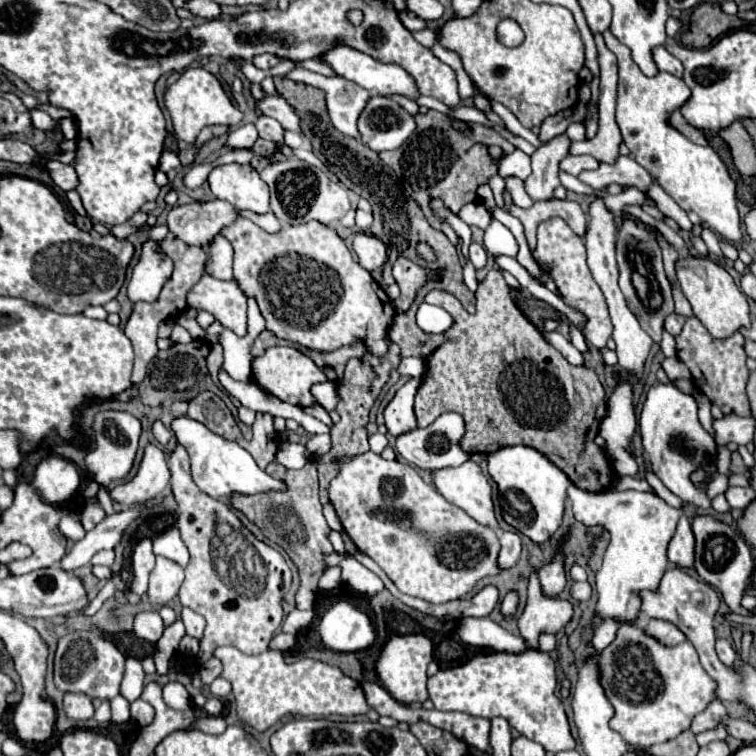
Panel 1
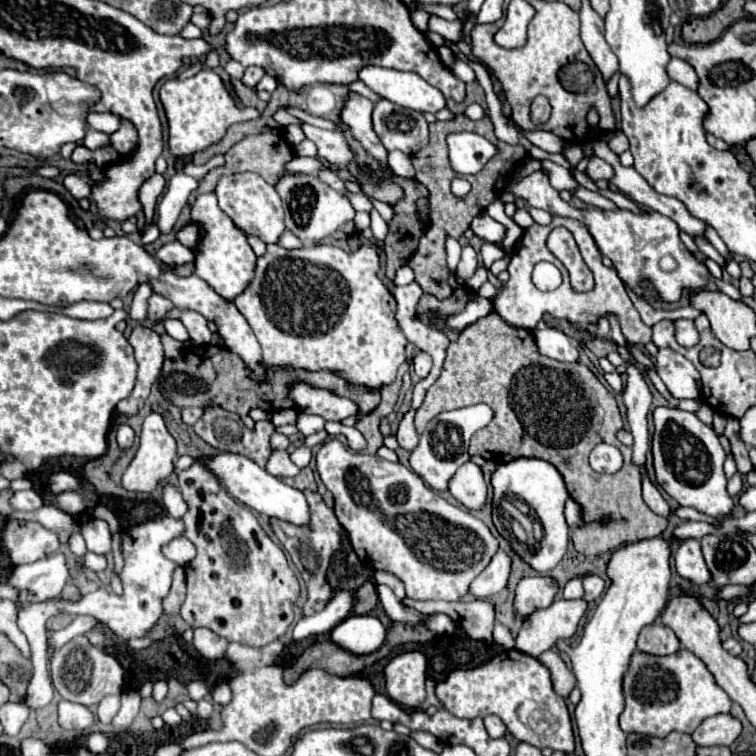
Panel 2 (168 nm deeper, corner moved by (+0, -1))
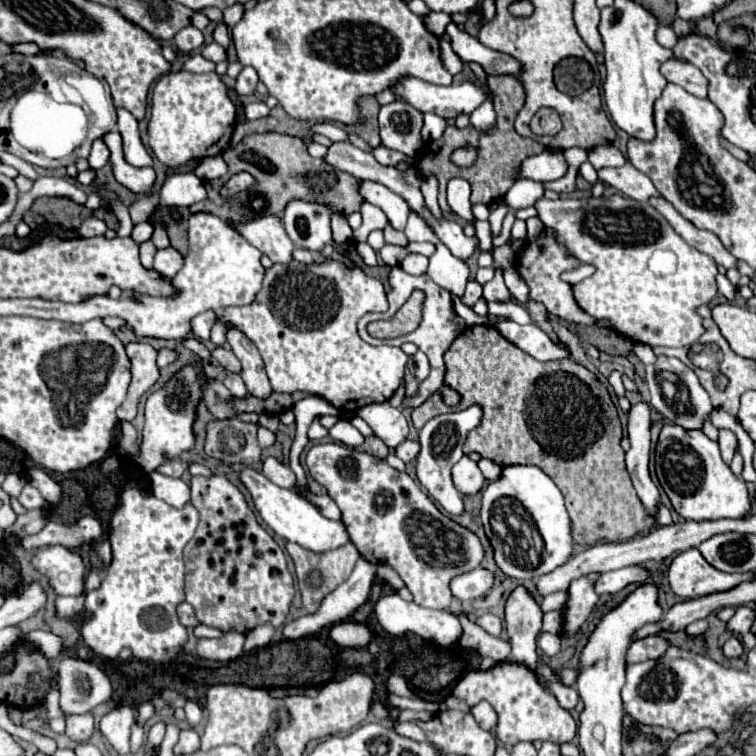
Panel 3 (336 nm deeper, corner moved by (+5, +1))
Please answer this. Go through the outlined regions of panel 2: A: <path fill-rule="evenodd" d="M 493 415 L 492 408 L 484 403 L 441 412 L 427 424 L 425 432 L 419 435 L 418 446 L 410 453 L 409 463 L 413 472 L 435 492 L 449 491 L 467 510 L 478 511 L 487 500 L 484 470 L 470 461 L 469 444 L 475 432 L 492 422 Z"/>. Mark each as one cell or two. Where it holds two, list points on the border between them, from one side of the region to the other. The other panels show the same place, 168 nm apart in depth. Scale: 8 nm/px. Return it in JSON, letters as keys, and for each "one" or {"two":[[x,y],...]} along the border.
{"A":{"two":[[469,461],[467,460],[449,478],[449,490]]}}

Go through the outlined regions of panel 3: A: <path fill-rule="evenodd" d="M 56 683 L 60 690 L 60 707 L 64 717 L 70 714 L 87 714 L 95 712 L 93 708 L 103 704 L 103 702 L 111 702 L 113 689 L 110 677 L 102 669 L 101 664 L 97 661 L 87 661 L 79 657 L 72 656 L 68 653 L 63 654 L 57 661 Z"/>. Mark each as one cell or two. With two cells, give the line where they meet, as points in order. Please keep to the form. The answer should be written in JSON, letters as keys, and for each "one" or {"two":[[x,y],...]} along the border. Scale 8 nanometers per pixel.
{"A":"one"}

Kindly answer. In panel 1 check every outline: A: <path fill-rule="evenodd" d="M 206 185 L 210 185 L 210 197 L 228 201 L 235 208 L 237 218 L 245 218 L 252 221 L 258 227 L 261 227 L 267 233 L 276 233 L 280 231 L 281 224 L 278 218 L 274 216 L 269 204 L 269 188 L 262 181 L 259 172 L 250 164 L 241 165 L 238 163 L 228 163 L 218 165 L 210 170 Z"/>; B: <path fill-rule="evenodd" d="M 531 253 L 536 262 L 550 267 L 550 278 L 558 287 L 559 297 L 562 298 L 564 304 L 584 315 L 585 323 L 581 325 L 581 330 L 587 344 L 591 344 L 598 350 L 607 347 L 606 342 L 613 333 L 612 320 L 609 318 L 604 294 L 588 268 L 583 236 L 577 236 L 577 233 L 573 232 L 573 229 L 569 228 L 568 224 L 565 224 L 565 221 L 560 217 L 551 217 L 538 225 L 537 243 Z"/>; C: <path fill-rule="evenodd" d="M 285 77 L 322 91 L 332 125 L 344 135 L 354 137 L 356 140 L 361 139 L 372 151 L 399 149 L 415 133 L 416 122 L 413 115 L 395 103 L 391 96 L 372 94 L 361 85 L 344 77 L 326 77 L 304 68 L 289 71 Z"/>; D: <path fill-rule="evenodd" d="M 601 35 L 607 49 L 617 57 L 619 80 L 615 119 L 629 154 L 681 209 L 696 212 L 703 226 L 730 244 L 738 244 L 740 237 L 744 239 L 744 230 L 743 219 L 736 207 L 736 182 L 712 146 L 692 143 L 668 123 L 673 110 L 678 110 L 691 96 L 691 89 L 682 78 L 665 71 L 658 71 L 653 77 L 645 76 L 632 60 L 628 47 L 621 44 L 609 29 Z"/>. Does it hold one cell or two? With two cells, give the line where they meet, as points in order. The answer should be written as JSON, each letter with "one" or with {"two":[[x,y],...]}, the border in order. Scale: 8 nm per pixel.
{"A":{"two":[[236,210],[248,210],[259,213],[270,210]]},"B":"one","C":{"two":[[372,94],[356,120],[356,128],[360,138]]},"D":"one"}

